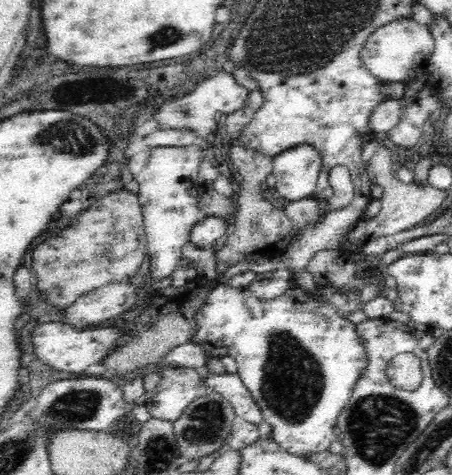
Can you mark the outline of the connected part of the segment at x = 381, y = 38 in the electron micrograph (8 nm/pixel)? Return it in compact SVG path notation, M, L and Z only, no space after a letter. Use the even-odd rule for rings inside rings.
M402 18L372 32L361 50L361 62L376 78L406 84L408 78L414 78L421 71L426 74L427 61L434 49L435 40L429 26L418 24L412 18Z

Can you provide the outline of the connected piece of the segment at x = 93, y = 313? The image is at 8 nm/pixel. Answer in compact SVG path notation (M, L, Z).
M130 281L109 282L78 297L65 308L64 317L68 324L80 320L88 326L98 326L130 309L135 298L134 284Z

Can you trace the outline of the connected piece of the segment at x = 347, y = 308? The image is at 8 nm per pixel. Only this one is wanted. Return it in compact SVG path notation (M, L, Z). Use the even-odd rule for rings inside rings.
M291 281L282 296L260 300L248 287L236 289L221 283L210 292L206 304L196 314L198 330L190 341L202 344L210 357L231 356L236 360L237 375L261 409L263 421L270 425L272 438L285 452L305 457L330 448L341 411L368 367L368 349L350 317L362 308L360 290L336 290L330 284L322 288L317 285L311 292ZM318 294L322 300L313 300Z

